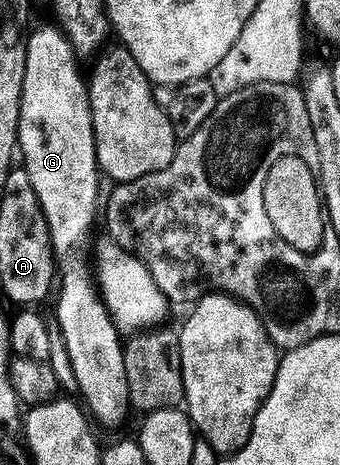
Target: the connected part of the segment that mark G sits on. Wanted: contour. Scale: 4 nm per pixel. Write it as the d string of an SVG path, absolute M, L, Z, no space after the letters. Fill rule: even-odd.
M50 25L51 27L39 27L30 32L27 37L27 56L25 57L25 81L21 85L21 113L19 114L19 146L18 154L21 156L21 167L29 173L29 183L33 185L33 191L37 193L37 199L43 210L45 221L51 230L51 250L56 256L61 259L61 274L57 279L57 295L59 291L59 300L55 303L55 319L59 322L58 334L63 340L65 349L69 353L69 361L73 365L73 375L75 384L78 390L83 390L83 397L86 408L96 420L100 419L103 423L119 423L126 417L129 412L129 400L127 398L127 378L125 377L125 357L123 356L124 340L121 338L121 332L115 326L111 319L111 314L107 312L107 307L103 303L102 297L99 296L98 286L93 278L92 270L83 261L82 257L75 255L87 243L87 234L91 231L91 226L95 223L95 206L100 206L99 187L101 182L101 172L99 170L99 162L95 156L95 134L93 133L93 121L91 120L91 97L89 94L88 84L85 82L85 75L79 72L80 60L77 58L75 48L67 39L67 34L64 33L62 27L58 25Z

